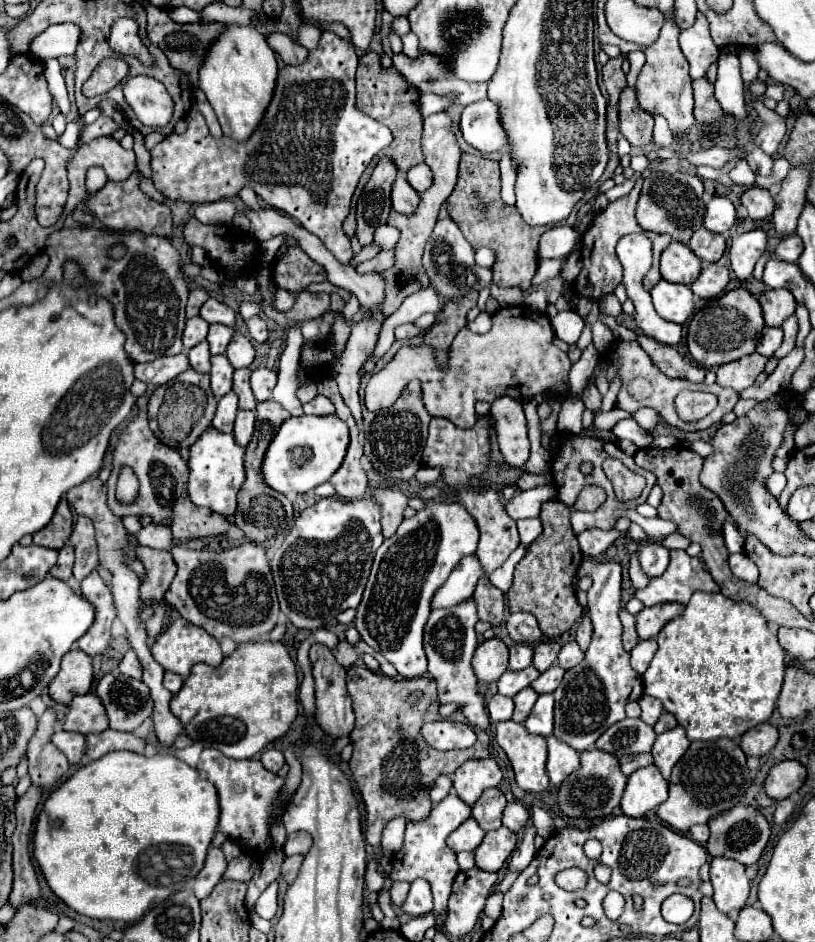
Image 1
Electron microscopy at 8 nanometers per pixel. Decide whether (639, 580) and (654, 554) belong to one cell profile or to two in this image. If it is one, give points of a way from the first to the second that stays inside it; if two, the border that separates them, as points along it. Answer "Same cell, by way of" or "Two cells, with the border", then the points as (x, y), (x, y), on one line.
Two cells, with the border (640, 549), (640, 565), (642, 566), (642, 569), (646, 572), (646, 575), (648, 575), (649, 578)

